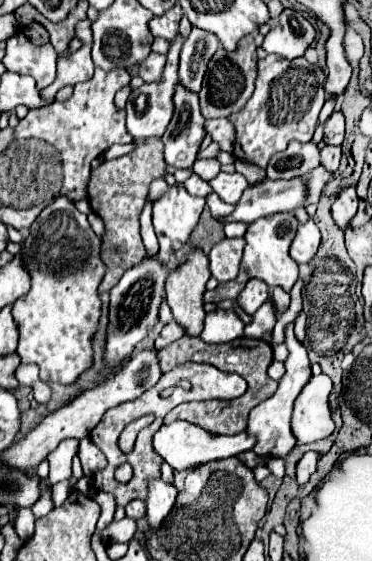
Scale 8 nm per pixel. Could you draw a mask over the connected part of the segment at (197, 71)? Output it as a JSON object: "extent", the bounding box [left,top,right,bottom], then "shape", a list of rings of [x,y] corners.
{"extent":[179,27,219,91],"shape":[[[193,27],[193,31],[183,43],[181,63],[179,63],[179,81],[187,89],[191,91],[201,89],[201,81],[203,81],[207,63],[217,51],[217,47],[219,47],[219,39],[211,35],[211,31]]]}

